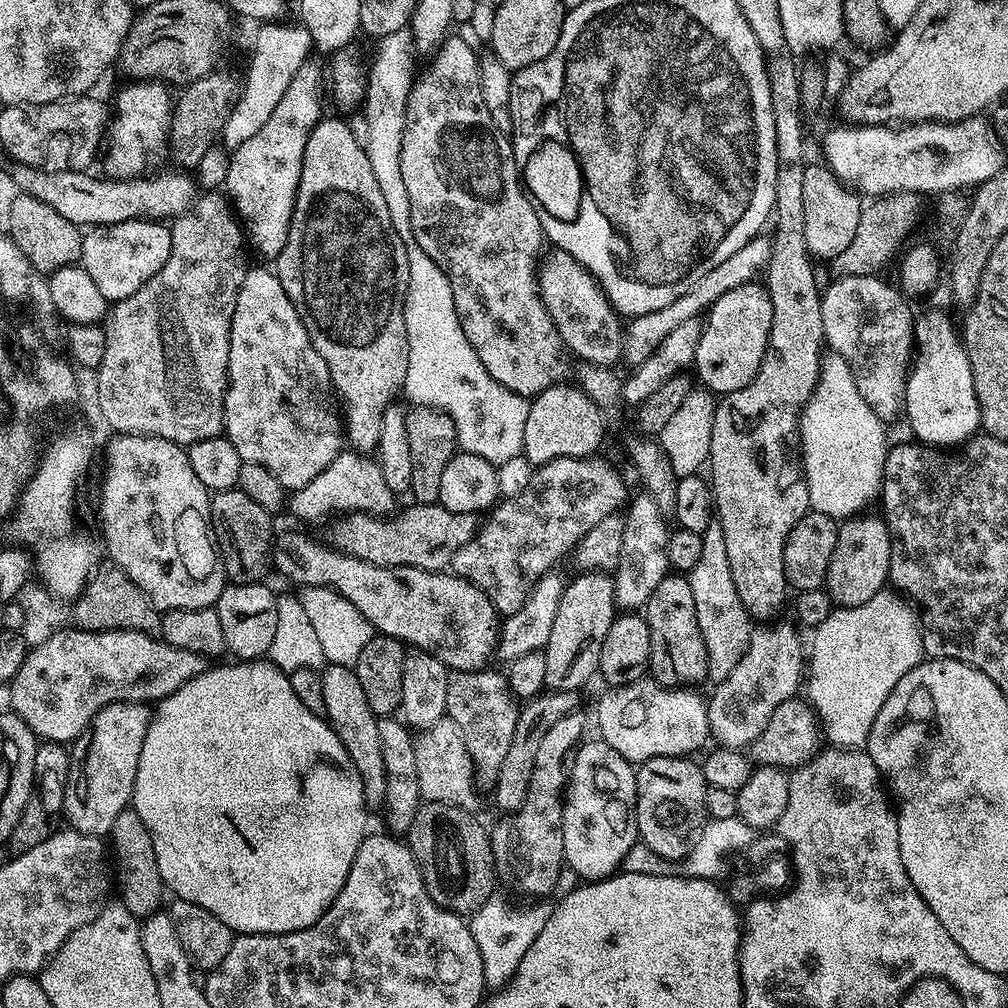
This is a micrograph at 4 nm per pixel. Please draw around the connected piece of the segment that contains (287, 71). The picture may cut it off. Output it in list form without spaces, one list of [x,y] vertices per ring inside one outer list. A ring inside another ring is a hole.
[[[264,22],[256,32],[256,41],[252,44],[252,62],[248,66],[248,78],[242,82],[242,95],[236,103],[235,119],[245,130],[260,128],[269,121],[271,114],[282,94],[290,85],[298,68],[309,59],[314,45],[304,23],[280,24],[281,22]]]

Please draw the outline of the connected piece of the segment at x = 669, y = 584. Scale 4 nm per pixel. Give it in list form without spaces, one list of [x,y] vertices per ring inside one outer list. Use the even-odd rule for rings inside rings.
[[[669,574],[658,582],[654,594],[644,603],[642,615],[650,630],[650,665],[651,679],[669,686],[696,686],[708,675],[708,659],[706,658],[706,642],[702,642],[702,634],[698,630],[698,613],[694,611],[694,593],[690,591],[687,575]]]

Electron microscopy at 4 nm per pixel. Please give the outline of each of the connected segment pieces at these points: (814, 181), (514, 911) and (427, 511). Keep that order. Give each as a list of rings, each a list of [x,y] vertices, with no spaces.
[[[823,163],[808,164],[802,185],[804,203],[804,237],[809,253],[824,262],[831,262],[854,239],[857,233],[861,197],[851,188],[844,187]]]
[[[494,894],[477,912],[470,917],[470,927],[474,942],[478,942],[478,954],[482,954],[482,974],[484,986],[488,990],[499,990],[507,987],[522,962],[522,954],[530,950],[542,920],[542,912],[536,908],[519,908],[512,900],[501,894]]]
[[[438,502],[435,504],[413,503],[412,508],[405,510],[398,520],[390,518],[388,522],[380,522],[378,518],[370,516],[356,516],[344,528],[344,540],[347,551],[360,560],[370,562],[374,566],[386,566],[387,568],[421,568],[427,572],[442,572],[451,565],[454,554],[466,546],[476,537],[482,524],[481,517],[475,512],[455,512],[446,510]]]

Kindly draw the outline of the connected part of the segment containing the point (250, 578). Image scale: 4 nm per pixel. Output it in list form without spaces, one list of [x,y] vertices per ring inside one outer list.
[[[239,489],[217,491],[209,501],[209,519],[217,551],[224,566],[225,579],[234,584],[255,584],[268,570],[271,542],[274,538],[273,517]]]

